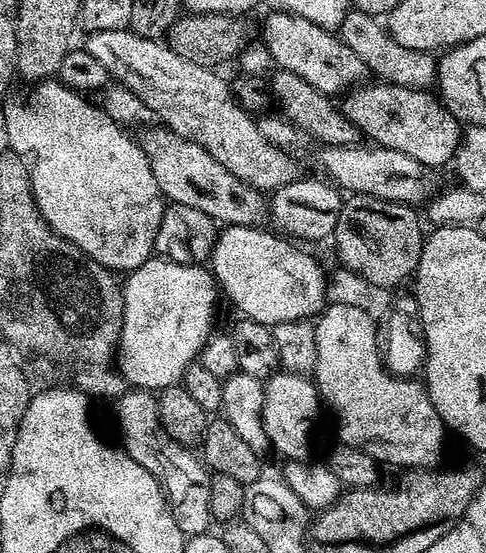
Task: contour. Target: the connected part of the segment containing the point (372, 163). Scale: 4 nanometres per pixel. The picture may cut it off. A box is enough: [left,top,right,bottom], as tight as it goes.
[319,143,424,206]

